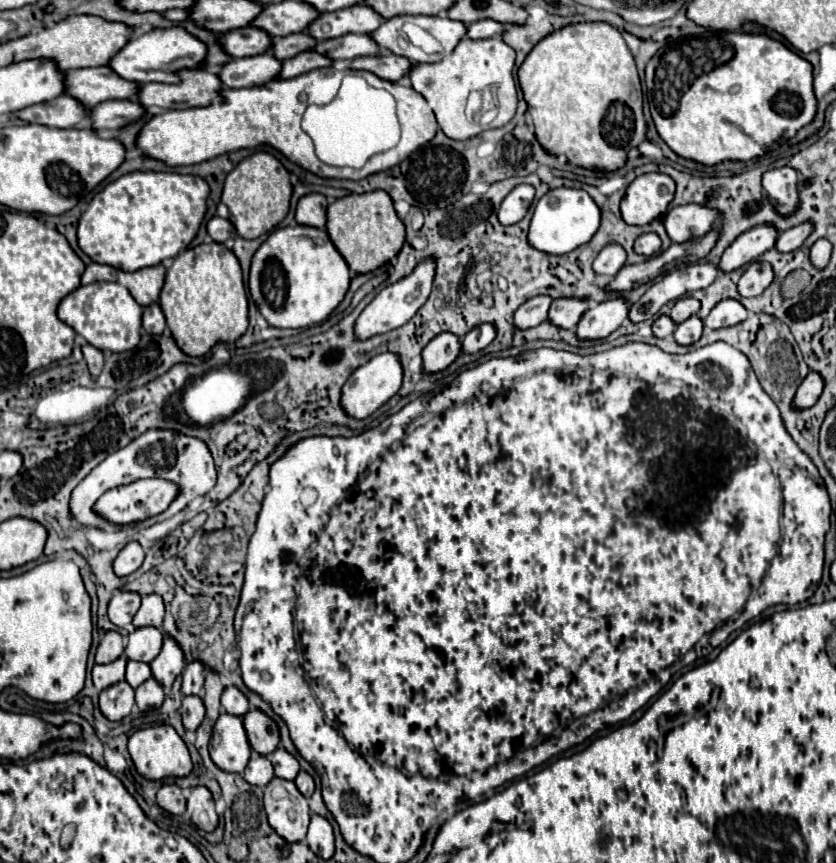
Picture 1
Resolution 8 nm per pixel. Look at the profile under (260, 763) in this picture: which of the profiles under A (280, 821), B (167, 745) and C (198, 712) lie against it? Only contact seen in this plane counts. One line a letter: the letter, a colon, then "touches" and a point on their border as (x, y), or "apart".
A: touches (268, 781)
B: apart
C: apart

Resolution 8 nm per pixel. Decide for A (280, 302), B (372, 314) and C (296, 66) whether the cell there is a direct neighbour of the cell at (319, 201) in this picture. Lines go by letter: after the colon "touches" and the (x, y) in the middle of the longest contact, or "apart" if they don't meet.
A: touches (312, 226)
B: apart
C: apart

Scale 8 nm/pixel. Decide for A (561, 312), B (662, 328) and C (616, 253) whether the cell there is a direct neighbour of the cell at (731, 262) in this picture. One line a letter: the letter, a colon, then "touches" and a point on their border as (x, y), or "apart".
A: apart
B: apart
C: apart

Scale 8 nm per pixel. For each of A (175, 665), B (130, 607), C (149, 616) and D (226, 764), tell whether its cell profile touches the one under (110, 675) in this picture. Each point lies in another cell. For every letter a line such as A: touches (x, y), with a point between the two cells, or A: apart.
A: apart
B: apart
C: apart
D: apart

